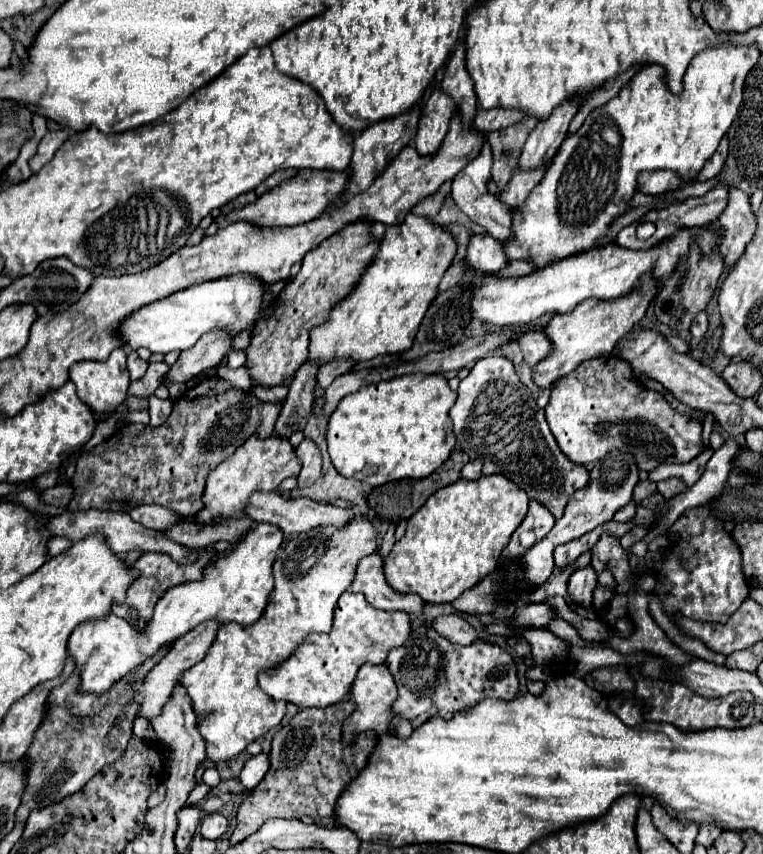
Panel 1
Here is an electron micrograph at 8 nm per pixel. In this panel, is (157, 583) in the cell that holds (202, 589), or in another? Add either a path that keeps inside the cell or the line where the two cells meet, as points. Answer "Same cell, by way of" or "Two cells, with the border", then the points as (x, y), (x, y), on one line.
Two cells, with the border (149, 622), (153, 617), (157, 602), (165, 595), (167, 590), (185, 582), (202, 580), (202, 571), (217, 556)

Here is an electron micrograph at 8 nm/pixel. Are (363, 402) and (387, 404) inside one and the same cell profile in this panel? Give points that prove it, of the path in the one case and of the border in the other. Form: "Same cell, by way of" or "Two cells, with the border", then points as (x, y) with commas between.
Same cell, by way of (374, 410)

